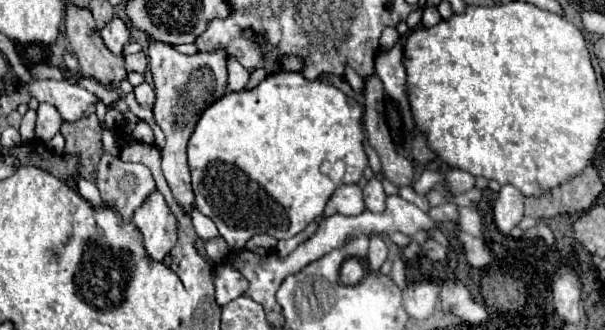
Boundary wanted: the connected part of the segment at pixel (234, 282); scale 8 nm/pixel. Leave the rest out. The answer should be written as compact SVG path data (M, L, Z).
M230 262L216 266L214 284L216 284L216 300L220 306L228 304L232 298L238 298L248 290L248 280Z

